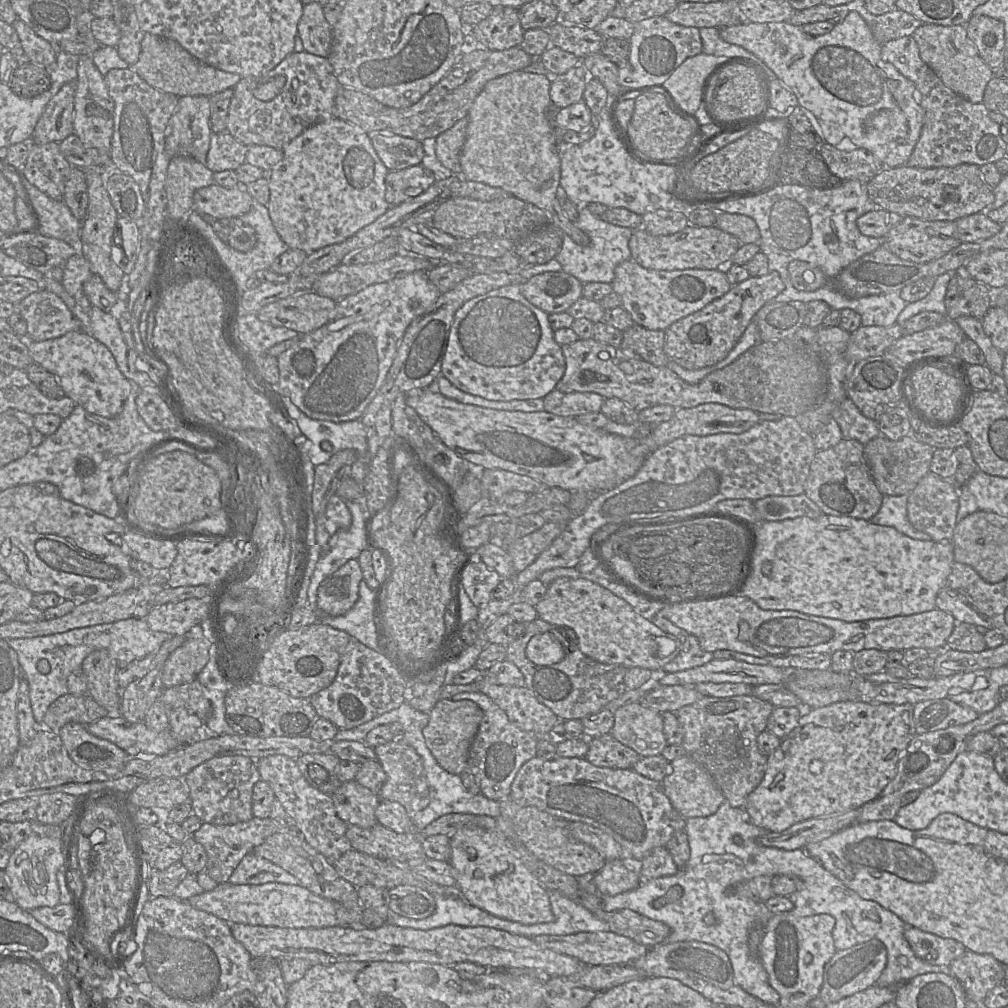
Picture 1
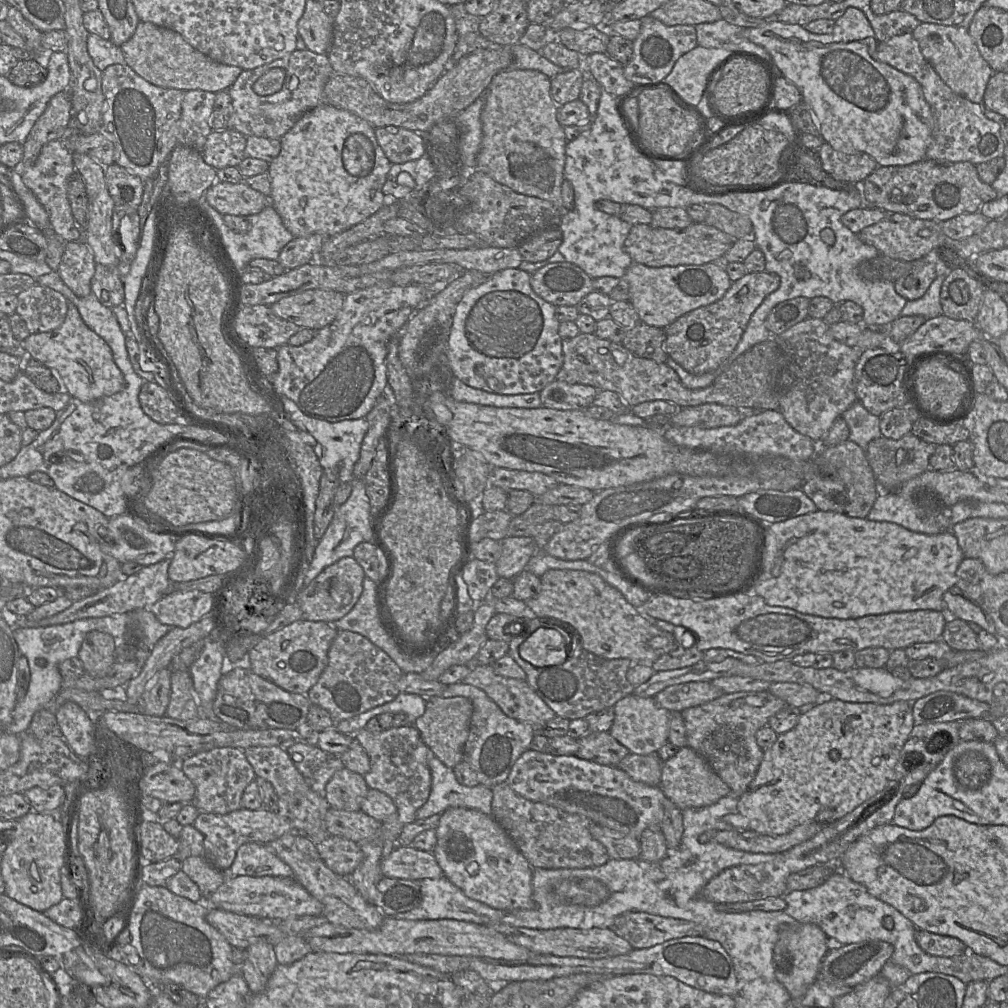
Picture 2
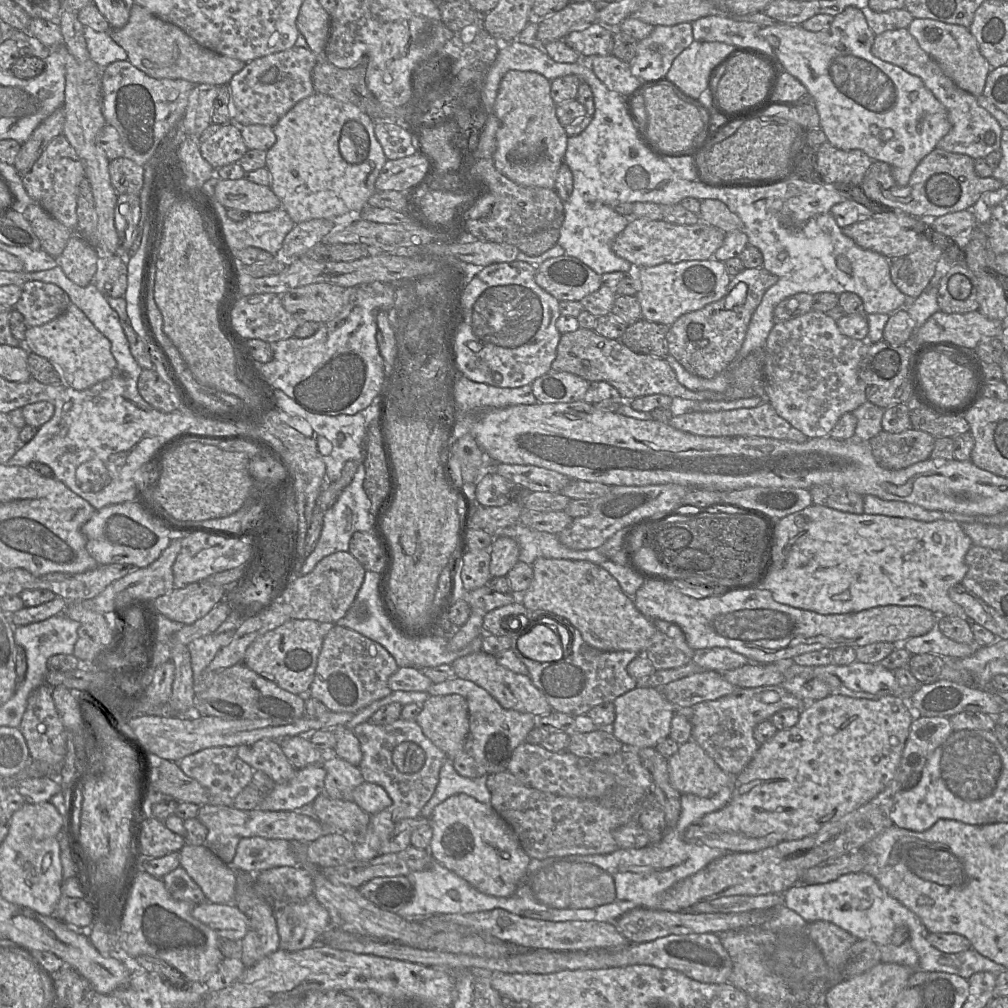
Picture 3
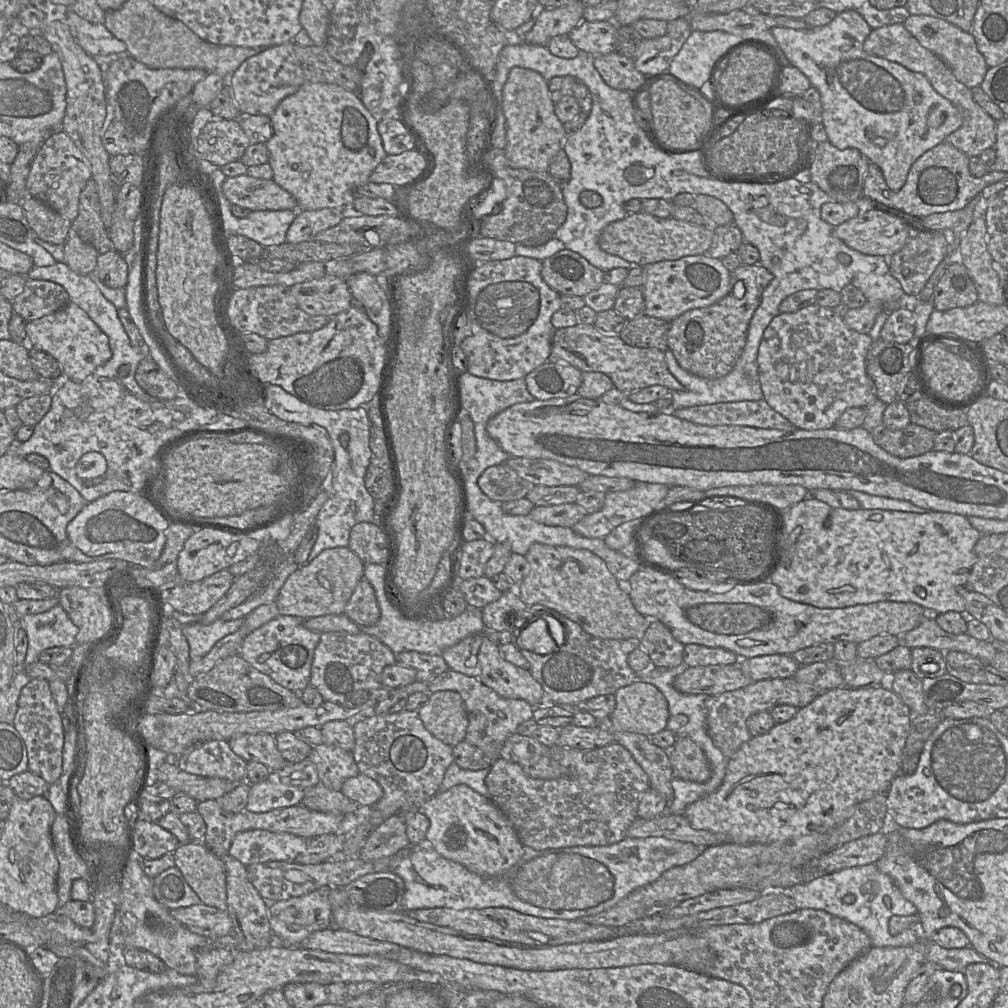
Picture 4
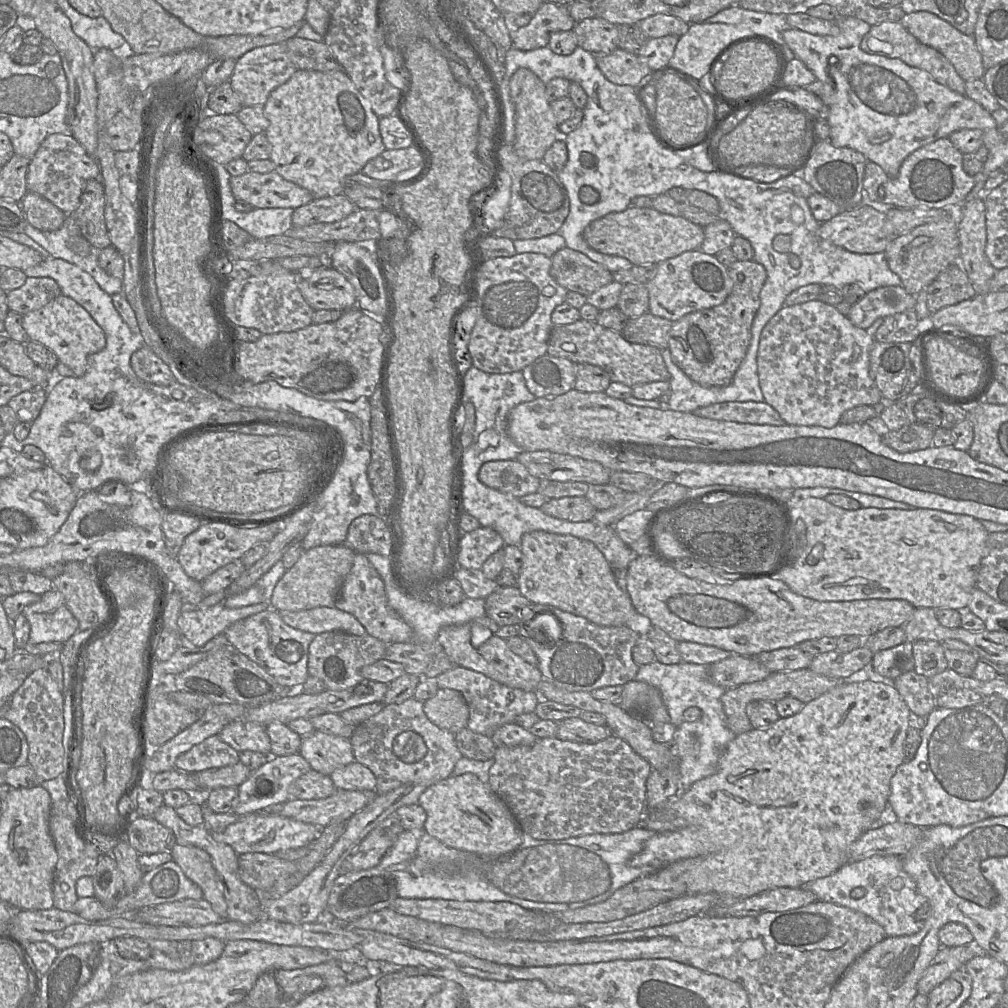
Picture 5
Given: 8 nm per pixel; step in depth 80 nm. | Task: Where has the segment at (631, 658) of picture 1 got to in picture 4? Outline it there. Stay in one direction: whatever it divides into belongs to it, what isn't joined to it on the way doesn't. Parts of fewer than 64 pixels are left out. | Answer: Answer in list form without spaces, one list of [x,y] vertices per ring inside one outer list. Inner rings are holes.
[[[534,543],[530,546],[525,555],[529,563],[529,573],[527,576],[515,587],[519,598],[528,606],[543,606],[552,611],[552,613],[543,613],[554,615],[560,622],[559,616],[566,617],[578,623],[587,633],[601,639],[628,639],[637,637],[642,639],[642,636],[649,627],[649,621],[645,620],[645,616],[639,613],[634,607],[631,598],[624,586],[621,586],[615,576],[610,572],[606,563],[596,554],[586,549],[576,549],[568,546],[551,546],[542,543]]]

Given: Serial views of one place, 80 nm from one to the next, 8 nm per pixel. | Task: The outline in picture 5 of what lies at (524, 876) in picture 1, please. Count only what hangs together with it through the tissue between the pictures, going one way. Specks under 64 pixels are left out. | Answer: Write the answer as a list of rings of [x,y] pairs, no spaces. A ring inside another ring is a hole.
[[[474,774],[451,775],[426,787],[417,805],[426,813],[423,831],[447,847],[499,857],[524,844],[523,832],[507,805]]]

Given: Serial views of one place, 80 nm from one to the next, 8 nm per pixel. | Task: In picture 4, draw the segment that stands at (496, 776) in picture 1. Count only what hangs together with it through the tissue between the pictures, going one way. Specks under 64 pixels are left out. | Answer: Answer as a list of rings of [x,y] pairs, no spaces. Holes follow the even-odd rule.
[[[448,669],[428,683],[430,694],[440,691],[458,692],[466,706],[468,728],[465,740],[482,750],[492,761],[501,757],[501,749],[506,739],[517,732],[518,726],[533,718],[535,707],[522,699],[508,699],[500,696],[474,677]]]

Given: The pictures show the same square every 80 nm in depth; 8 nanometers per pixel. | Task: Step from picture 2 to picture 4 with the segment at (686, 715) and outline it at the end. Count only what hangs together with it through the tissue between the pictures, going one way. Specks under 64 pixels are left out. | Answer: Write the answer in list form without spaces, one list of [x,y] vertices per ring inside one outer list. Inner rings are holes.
[[[789,677],[760,680],[737,690],[708,696],[705,701],[707,732],[714,745],[729,758],[752,737],[747,726],[747,719],[751,715],[760,711],[770,711],[773,707],[783,704],[803,708],[819,694],[820,692],[812,685]]]

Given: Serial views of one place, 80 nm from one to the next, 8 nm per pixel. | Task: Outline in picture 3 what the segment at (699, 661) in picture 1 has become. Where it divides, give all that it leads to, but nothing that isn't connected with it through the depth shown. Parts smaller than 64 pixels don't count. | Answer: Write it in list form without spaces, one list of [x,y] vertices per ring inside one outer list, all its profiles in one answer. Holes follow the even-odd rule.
[[[651,620],[656,628],[644,654],[655,670],[672,669],[692,662],[694,649],[686,642],[682,629],[675,623]]]

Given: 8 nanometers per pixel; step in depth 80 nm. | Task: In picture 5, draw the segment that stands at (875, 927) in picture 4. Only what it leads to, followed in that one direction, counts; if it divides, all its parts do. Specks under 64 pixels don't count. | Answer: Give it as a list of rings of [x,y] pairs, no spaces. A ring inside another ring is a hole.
[[[874,855],[847,862],[838,871],[802,887],[812,891],[818,901],[831,902],[865,914],[883,927],[886,937],[913,935],[925,923],[915,919],[914,913],[927,899],[918,893],[914,880],[903,868],[901,857]],[[856,887],[865,889],[863,897],[851,898],[850,893]]]

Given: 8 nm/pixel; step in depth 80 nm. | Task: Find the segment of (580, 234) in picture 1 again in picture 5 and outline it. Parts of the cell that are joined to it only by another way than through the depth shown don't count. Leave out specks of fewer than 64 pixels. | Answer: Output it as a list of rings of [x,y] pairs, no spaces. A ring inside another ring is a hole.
[[[519,68],[510,80],[510,96],[516,112],[514,151],[525,160],[542,160],[545,152],[561,136],[546,98],[546,84],[529,69]]]

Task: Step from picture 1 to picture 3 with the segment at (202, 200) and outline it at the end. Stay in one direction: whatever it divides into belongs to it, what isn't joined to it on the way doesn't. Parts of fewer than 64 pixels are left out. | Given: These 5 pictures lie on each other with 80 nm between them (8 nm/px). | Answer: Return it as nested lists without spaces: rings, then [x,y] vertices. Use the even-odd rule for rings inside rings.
[[[245,177],[238,180],[219,180],[214,187],[213,198],[209,200],[215,200],[227,209],[238,209],[248,213],[267,212],[281,207],[281,201],[274,194],[271,187],[256,184]]]

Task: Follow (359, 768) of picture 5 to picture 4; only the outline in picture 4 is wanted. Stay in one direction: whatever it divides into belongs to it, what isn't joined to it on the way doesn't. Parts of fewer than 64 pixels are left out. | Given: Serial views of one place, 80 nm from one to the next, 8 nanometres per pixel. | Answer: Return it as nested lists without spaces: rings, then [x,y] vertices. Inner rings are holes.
[[[359,773],[343,783],[341,793],[357,803],[360,809],[369,810],[380,801],[383,789],[376,781]]]

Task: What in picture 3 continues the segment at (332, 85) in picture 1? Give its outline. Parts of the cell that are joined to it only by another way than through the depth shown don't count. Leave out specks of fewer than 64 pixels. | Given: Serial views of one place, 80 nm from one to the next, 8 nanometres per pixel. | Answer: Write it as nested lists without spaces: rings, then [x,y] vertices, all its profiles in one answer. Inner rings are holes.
[[[297,47],[263,56],[248,62],[245,67],[235,74],[229,82],[232,95],[232,122],[238,126],[260,124],[274,127],[278,121],[290,111],[299,101],[315,93],[312,82],[312,71],[318,62],[318,55],[309,48]],[[272,67],[278,69],[278,76],[271,84],[264,84],[260,77]]]

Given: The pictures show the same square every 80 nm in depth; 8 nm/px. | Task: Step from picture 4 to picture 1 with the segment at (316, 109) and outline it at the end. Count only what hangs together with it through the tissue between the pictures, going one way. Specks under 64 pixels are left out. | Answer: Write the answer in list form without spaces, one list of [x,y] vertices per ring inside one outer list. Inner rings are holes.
[[[332,117],[315,124],[293,139],[283,149],[283,158],[269,173],[270,218],[289,248],[314,252],[340,243],[383,215],[390,205],[385,199],[385,178],[389,170],[378,157],[371,135],[357,125]]]

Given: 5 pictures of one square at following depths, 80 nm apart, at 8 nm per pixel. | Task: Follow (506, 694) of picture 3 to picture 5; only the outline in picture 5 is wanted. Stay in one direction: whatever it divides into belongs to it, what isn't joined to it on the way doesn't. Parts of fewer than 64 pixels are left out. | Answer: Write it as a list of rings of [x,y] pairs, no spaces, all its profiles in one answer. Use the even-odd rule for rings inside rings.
[[[484,616],[462,625],[441,628],[437,643],[455,666],[479,672],[511,688],[536,691],[543,679],[540,670],[513,653],[507,646],[507,640],[496,635],[498,629],[494,621]]]

